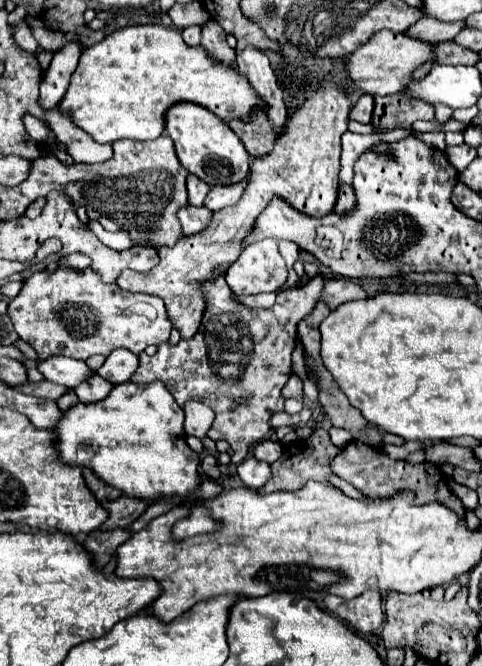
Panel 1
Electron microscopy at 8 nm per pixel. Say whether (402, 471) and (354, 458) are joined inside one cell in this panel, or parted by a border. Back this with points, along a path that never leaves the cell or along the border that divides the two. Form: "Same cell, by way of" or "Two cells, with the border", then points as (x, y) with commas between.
Same cell, by way of (378, 473)

